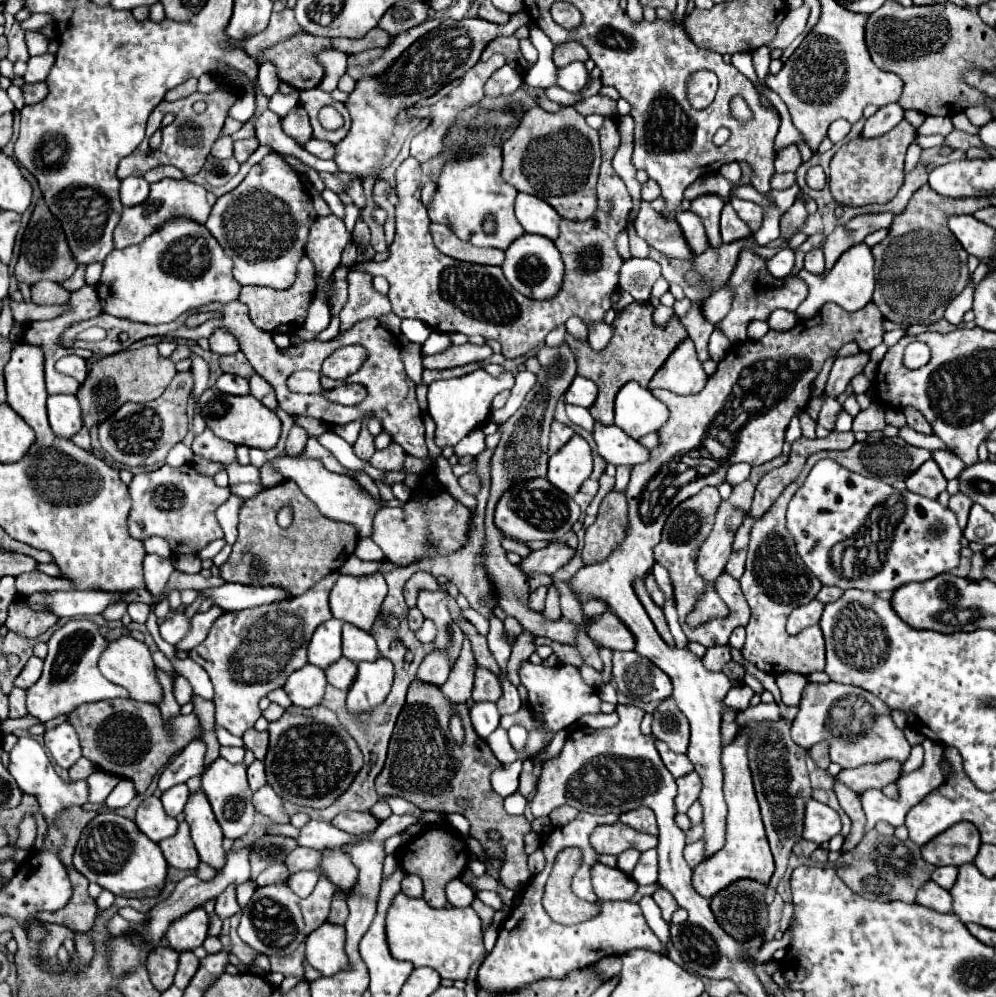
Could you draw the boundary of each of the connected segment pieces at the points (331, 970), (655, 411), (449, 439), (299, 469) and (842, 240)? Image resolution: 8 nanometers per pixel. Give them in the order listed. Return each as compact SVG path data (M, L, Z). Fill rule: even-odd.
M324 922L306 940L306 960L324 976L332 976L338 970L348 970L350 962L344 944L346 944L344 926Z
M628 382L616 396L616 424L634 440L660 430L668 418L668 406L656 400L650 390L638 382Z
M478 368L472 374L462 376L462 378L432 382L428 386L427 412L432 416L434 424L436 424L434 442L440 448L456 446L470 430L474 430L476 426L480 426L482 422L488 420L492 398L496 394L500 394L502 390L512 390L512 386L514 386L514 374L512 372L506 372L500 378L494 378L484 368Z
M278 458L274 460L274 468L280 470L280 474L286 480L292 480L298 484L298 488L318 506L318 510L332 518L332 520L342 520L342 522L354 522L358 526L358 536L366 538L368 530L372 526L372 520L378 510L386 508L386 500L376 500L358 480L330 472L322 466L320 460L298 460L298 458Z
M872 212L872 214L860 214L854 216L848 224L838 226L824 242L824 258L826 258L826 268L834 266L834 262L846 252L850 246L856 246L864 242L864 238L880 228L888 228L894 220L892 212Z

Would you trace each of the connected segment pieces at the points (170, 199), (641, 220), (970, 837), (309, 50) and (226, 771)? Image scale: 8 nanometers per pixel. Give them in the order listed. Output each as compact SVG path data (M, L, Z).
M164 178L156 184L152 184L150 190L150 198L146 202L142 202L142 206L134 206L130 210L124 210L116 230L114 230L114 246L116 248L128 248L132 244L142 242L144 234L148 234L150 230L154 230L154 226L158 226L158 222L164 222L166 218L178 216L178 214L186 214L196 218L196 222L206 222L208 214L210 214L210 204L206 202L206 188L200 184L194 184L190 180L174 180L174 178Z
M642 202L640 214L634 222L634 228L640 238L648 242L648 246L656 248L658 252L670 258L686 258L694 260L694 252L686 244L682 228L676 220L666 218L664 214L656 212L650 202Z
M970 822L954 824L950 830L932 838L922 848L922 858L934 866L962 866L966 862L974 862L980 850L980 834L978 828Z
M306 32L290 38L290 40L284 40L268 50L264 50L262 54L262 60L270 60L276 64L276 74L282 82L288 82L290 86L294 86L296 90L308 90L308 88L316 88L324 76L322 72L322 66L314 60L314 52L318 52L320 48L333 48L330 38L310 36Z
M216 758L216 762L210 764L210 768L206 768L202 774L202 790L206 792L210 806L214 810L214 816L216 816L220 828L224 830L224 838L236 840L250 830L252 816L256 814L256 810L252 810L252 806L254 806L252 790L248 786L244 764L230 764L224 758Z

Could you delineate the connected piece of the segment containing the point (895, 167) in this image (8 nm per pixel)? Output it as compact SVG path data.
M902 120L890 132L880 138L862 140L856 138L842 146L830 162L830 192L838 204L844 206L866 206L890 202L904 182L904 156L916 136L916 128Z

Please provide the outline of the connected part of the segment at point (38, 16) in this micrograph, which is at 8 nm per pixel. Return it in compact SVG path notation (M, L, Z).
M35 13L28 20L22 22L22 28L24 30L34 30L34 28L42 28L42 26L46 26L50 22L54 22L54 18L50 14Z

